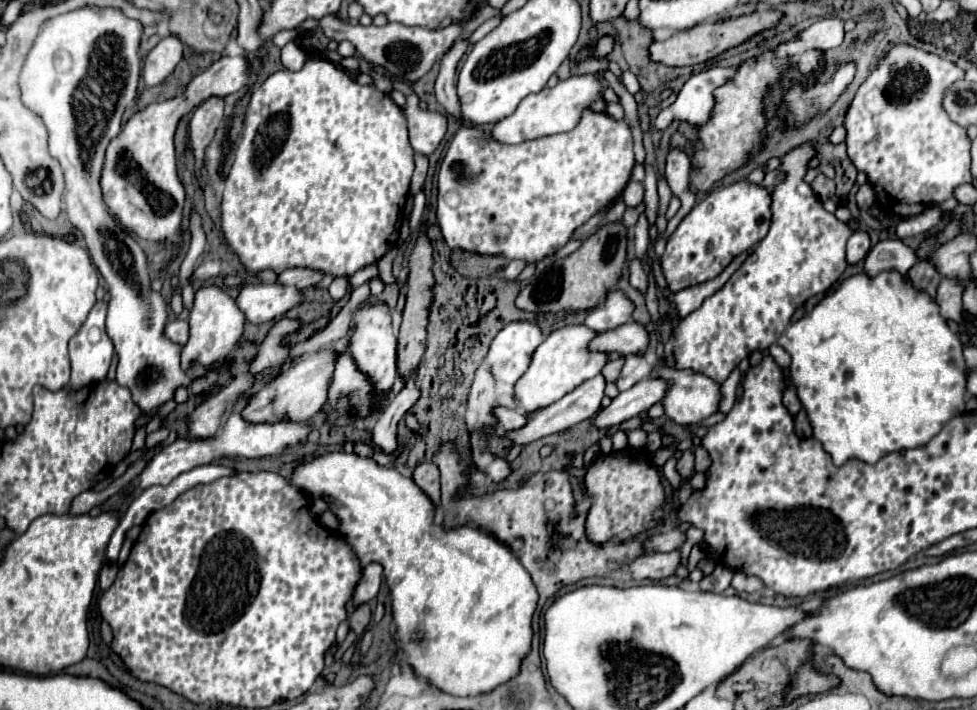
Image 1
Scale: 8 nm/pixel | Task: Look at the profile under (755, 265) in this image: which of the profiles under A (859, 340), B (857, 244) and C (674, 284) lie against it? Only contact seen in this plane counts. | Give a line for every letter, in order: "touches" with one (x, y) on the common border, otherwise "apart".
A: touches (783, 331)
B: touches (845, 248)
C: touches (769, 222)

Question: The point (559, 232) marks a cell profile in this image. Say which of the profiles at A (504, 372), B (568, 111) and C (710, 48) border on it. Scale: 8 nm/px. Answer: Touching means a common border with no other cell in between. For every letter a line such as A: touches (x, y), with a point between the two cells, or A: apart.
A: apart
B: touches (535, 138)
C: apart

